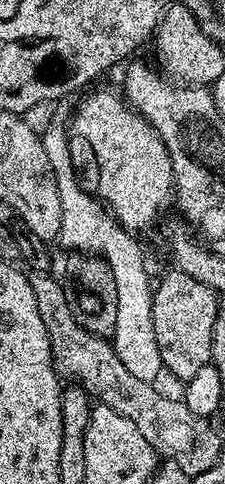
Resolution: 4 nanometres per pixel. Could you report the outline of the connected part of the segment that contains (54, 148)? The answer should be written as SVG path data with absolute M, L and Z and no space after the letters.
M52 122L45 130L42 130L46 156L50 156L50 168L56 177L58 186L58 200L62 200L62 228L58 239L59 245L65 246L68 252L83 252L86 254L99 254L108 267L114 272L114 280L118 284L118 320L116 321L116 332L114 345L118 352L118 360L126 364L128 371L138 380L155 383L156 377L162 374L164 365L162 356L158 352L158 340L154 340L154 320L152 319L152 292L153 287L148 286L148 266L144 263L144 250L135 242L133 235L120 225L119 221L99 201L95 202L93 195L84 189L74 164L71 163L70 144L68 143L69 131L60 122Z

